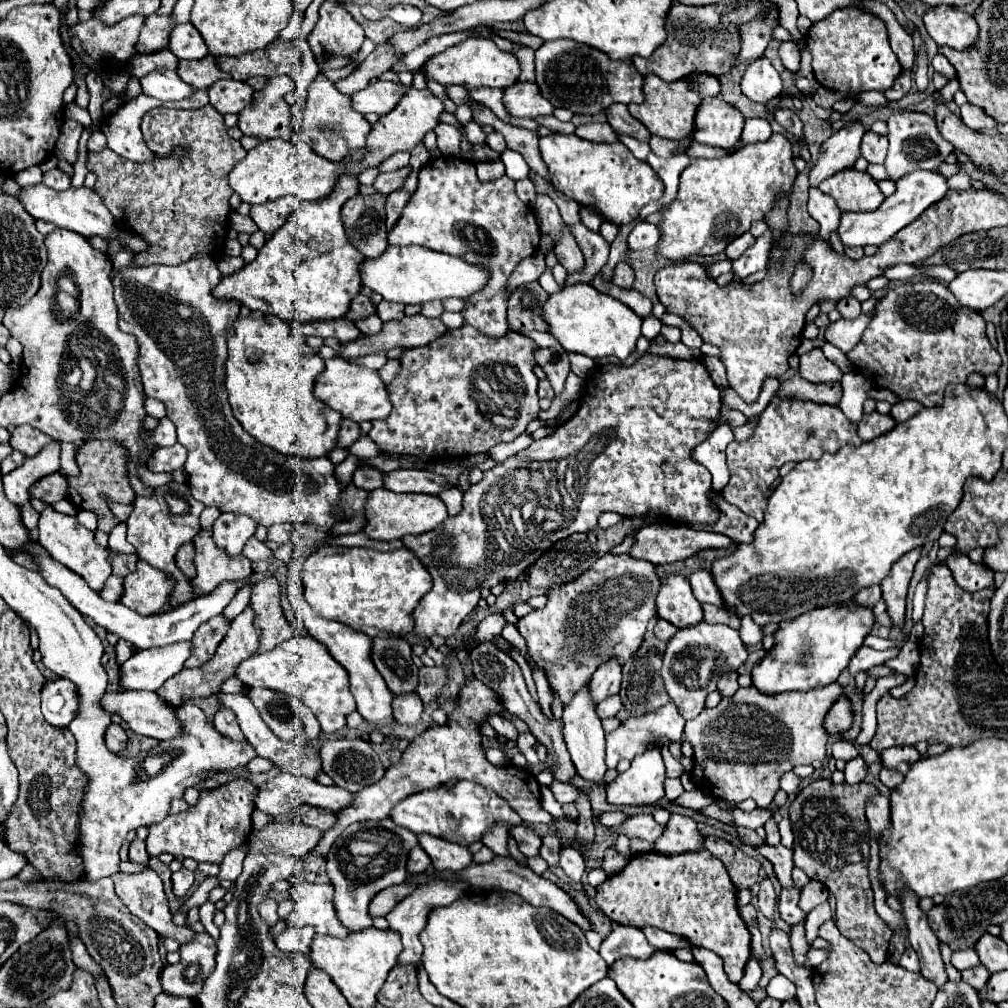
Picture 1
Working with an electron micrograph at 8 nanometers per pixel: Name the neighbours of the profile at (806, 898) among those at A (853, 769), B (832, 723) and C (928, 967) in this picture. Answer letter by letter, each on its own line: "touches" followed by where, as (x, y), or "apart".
A: apart
B: apart
C: apart

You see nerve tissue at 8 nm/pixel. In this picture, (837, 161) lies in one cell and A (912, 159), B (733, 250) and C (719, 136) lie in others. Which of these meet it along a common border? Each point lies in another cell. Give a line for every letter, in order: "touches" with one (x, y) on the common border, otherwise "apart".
A: apart
B: apart
C: apart

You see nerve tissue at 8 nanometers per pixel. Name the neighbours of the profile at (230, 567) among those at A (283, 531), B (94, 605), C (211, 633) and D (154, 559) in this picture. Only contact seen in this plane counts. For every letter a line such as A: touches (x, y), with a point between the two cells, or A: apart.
A: apart
B: touches (215, 587)
C: apart
D: touches (191, 588)

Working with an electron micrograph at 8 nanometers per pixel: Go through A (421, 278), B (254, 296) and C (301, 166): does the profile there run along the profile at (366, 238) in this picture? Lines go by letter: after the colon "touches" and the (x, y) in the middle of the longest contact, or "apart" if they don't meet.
A: touches (379, 255)
B: touches (344, 228)
C: apart

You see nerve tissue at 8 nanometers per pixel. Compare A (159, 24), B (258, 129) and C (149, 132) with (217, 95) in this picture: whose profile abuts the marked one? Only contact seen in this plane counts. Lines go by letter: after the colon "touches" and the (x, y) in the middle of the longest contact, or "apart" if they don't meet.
A: apart
B: touches (249, 103)
C: touches (216, 109)

